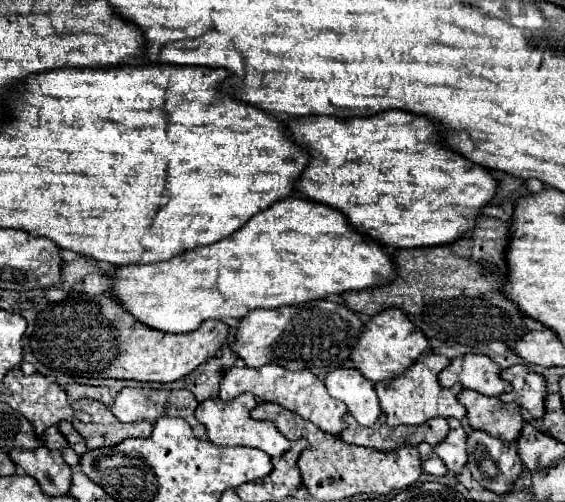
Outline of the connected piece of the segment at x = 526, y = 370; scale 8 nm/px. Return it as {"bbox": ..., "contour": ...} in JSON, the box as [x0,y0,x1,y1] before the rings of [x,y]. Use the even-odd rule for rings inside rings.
{"bbox":[500,364,546,418],"contour":[[[516,364],[500,370],[500,378],[512,384],[512,390],[500,394],[502,402],[516,402],[526,408],[534,418],[544,416],[546,382],[542,374],[536,374],[528,364]]]}

